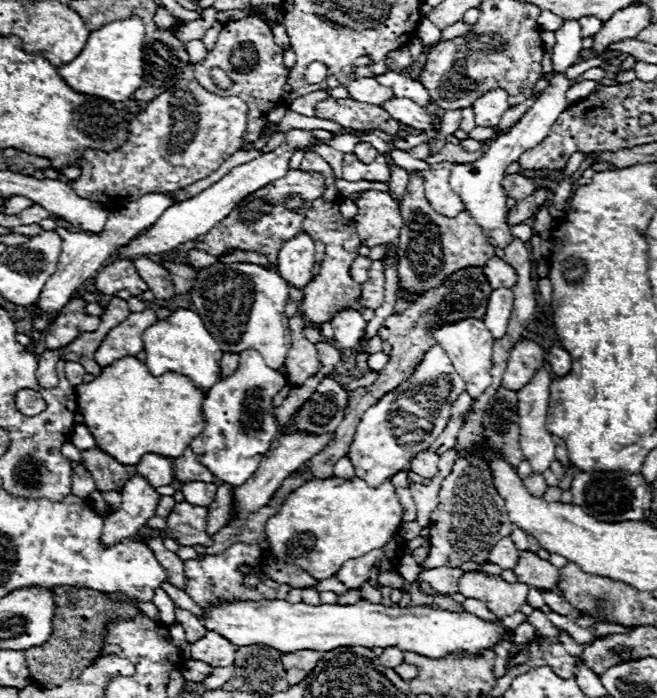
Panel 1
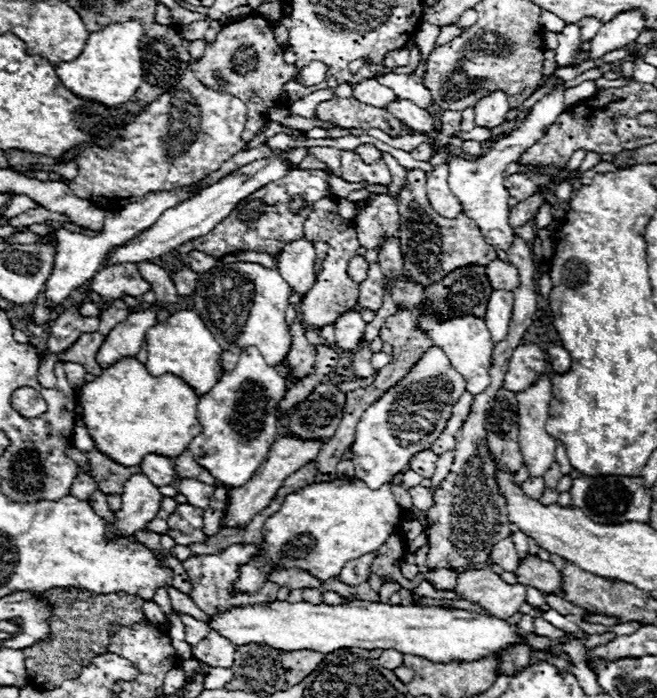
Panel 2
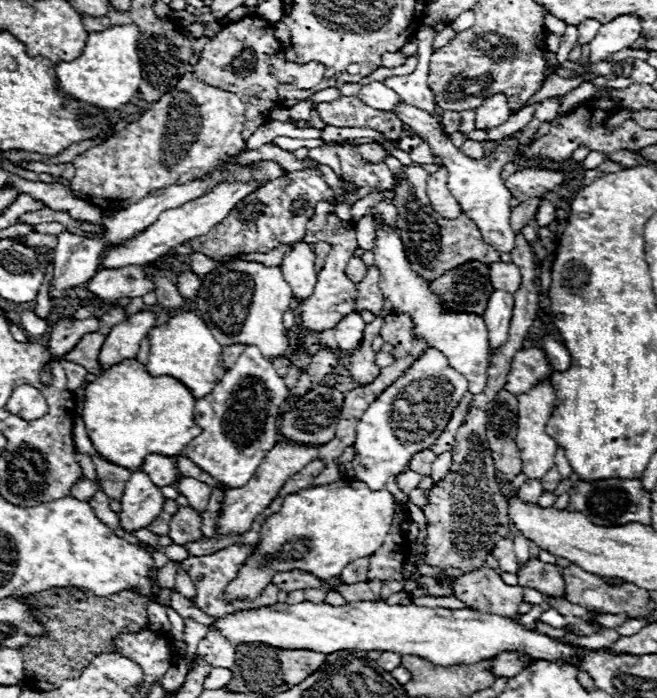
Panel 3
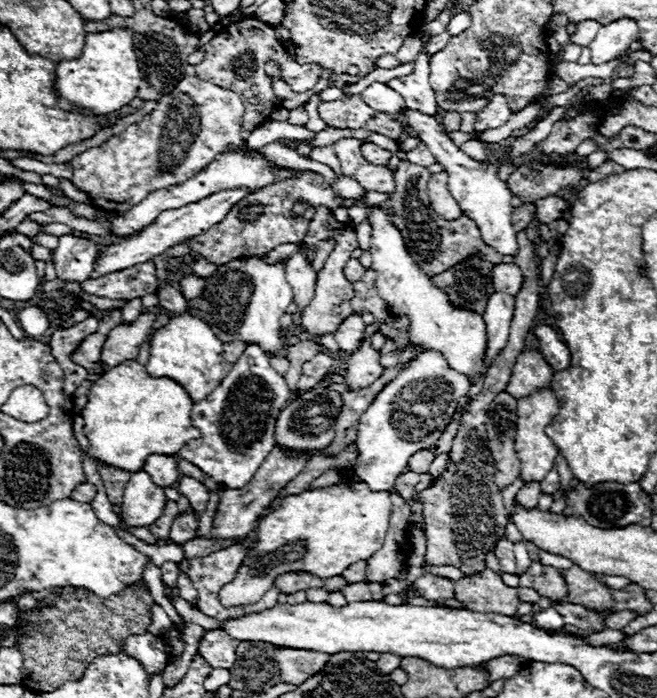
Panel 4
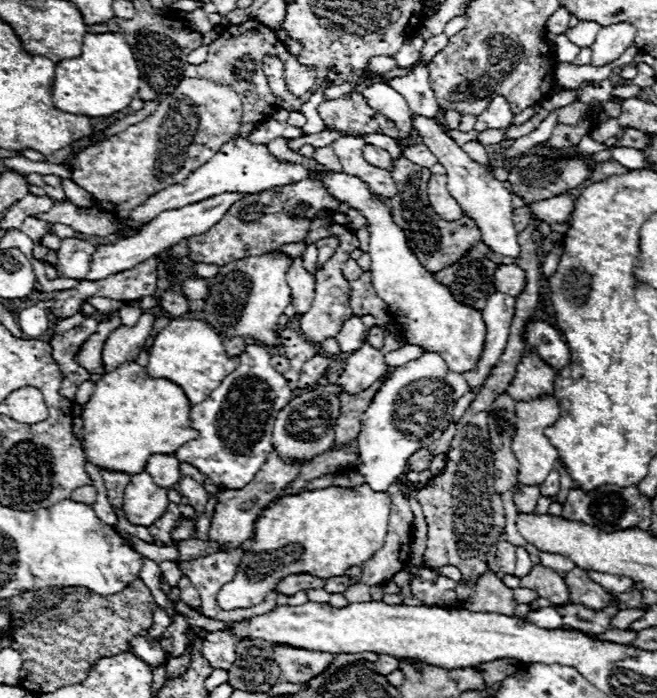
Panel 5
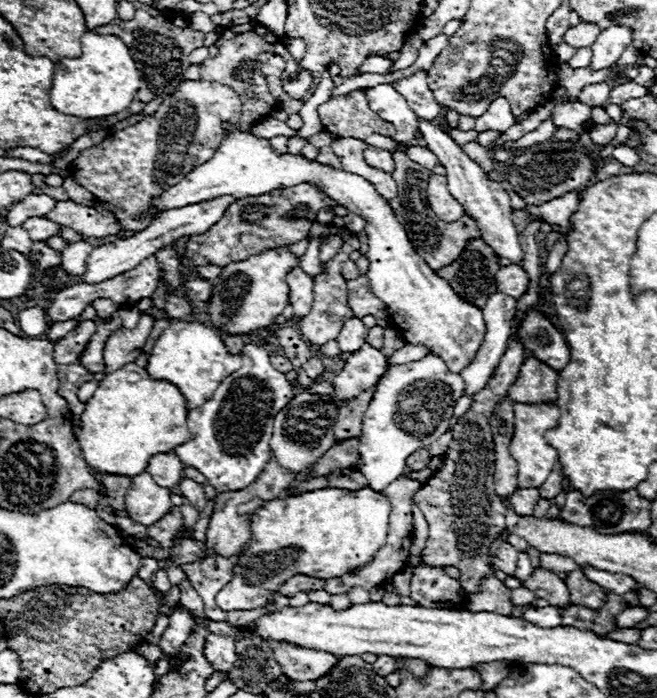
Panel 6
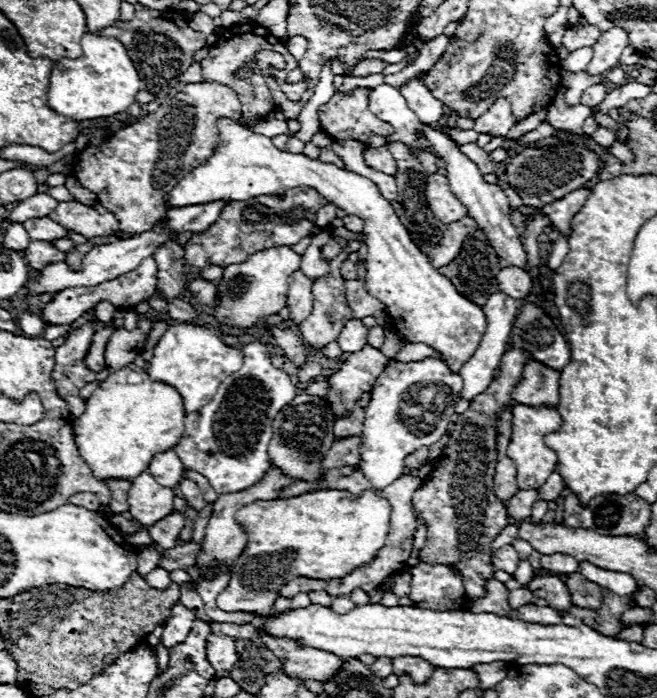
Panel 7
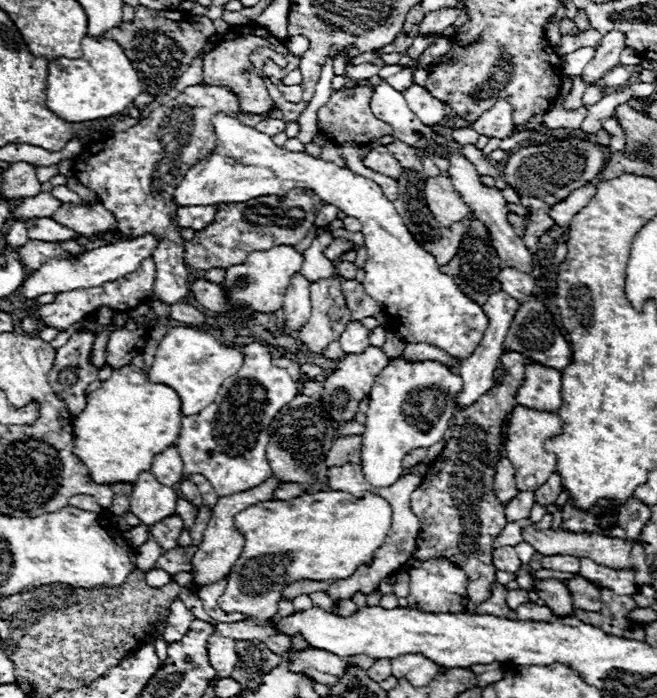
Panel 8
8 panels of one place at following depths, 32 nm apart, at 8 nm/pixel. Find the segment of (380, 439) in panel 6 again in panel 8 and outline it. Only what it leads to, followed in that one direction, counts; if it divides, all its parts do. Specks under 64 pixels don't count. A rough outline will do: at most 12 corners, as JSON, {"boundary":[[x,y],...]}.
{"boundary":[[392,358],[370,390],[362,472],[392,486],[402,456],[442,440],[460,376]]}

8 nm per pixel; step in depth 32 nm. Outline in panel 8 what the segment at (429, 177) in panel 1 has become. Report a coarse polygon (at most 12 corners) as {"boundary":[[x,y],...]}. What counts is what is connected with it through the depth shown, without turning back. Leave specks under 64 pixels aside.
{"boundary":[[448,176],[428,178],[424,198],[446,228],[470,214]]}

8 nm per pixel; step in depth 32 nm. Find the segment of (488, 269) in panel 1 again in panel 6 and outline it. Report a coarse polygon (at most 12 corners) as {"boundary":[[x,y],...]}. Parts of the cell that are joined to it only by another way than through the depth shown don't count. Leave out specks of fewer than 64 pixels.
{"boundary":[[502,266],[496,272],[498,290],[522,298],[528,274],[520,266]]}

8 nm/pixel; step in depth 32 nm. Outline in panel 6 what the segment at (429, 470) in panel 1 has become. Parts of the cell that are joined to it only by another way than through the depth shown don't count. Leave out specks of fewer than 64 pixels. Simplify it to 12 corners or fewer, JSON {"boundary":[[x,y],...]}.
{"boundary":[[426,448],[408,456],[406,466],[410,470],[422,470],[430,462]]}

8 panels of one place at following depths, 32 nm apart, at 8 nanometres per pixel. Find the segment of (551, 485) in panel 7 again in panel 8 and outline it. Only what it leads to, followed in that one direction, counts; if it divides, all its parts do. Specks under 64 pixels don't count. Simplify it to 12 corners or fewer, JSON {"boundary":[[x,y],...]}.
{"boundary":[[554,474],[534,492],[542,506],[554,504],[562,492],[560,476]]}

